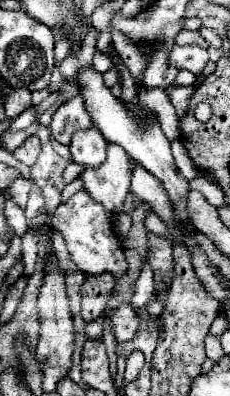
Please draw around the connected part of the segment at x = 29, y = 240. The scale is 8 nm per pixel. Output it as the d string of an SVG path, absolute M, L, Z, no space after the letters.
M30 229L26 231L22 237L22 259L24 262L24 273L19 278L29 277L35 271L35 264L37 259L38 247L37 239L31 234Z

